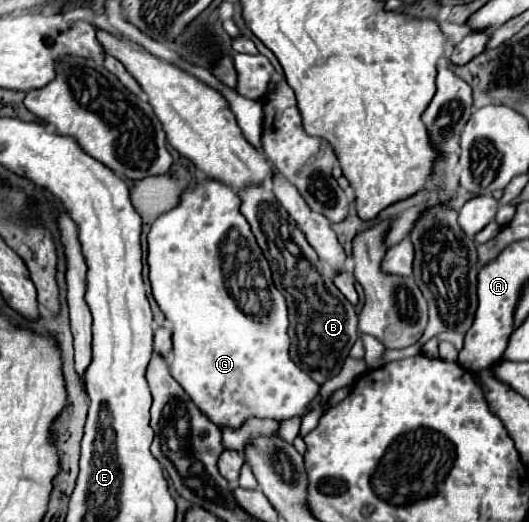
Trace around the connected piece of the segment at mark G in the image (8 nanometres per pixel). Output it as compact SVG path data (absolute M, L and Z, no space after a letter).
M206 178L198 184L190 184L186 186L186 190L180 196L180 202L176 208L160 214L160 218L156 218L156 222L152 224L150 232L148 232L148 266L150 266L150 284L152 284L152 296L158 302L162 314L166 316L166 320L172 324L172 362L170 362L170 374L182 384L182 388L192 394L192 400L196 402L196 406L200 406L200 410L204 410L204 414L208 414L208 418L216 424L216 426L240 426L244 422L244 418L248 416L260 416L260 418L274 418L274 420L286 420L298 414L306 414L306 404L318 394L320 386L308 378L308 374L304 374L288 356L288 348L290 348L290 338L288 338L288 310L286 310L286 302L282 298L282 294L276 290L276 286L272 284L272 276L270 276L270 266L260 250L260 246L256 244L256 238L250 230L250 224L246 222L246 218L240 212L240 196L236 190L232 190L230 186L216 182L212 178Z

